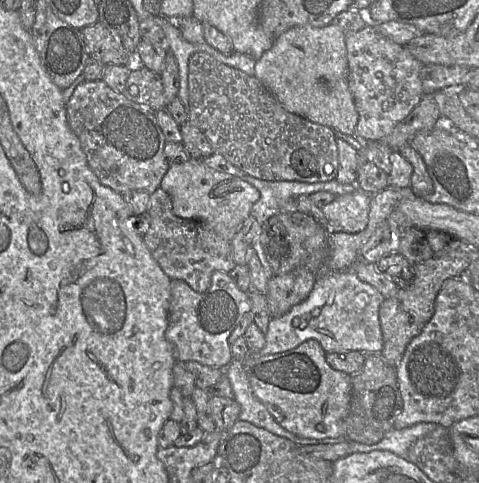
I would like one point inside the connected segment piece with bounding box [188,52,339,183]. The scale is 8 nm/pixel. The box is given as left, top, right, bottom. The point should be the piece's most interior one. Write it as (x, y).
(244, 122)

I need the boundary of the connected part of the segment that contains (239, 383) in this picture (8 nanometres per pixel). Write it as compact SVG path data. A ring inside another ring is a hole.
M232 359L225 368L225 374L232 386L234 399L241 408L239 420L264 428L275 435L291 440L297 445L327 445L338 443L345 439L345 436L324 439L302 438L281 427L264 404L254 396L247 374L243 368L243 360Z

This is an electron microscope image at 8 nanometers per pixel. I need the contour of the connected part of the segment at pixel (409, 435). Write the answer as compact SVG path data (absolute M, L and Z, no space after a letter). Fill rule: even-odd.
M420 422L412 426L395 429L392 428L376 444L362 444L355 441L349 441L350 451L366 453L374 450L390 451L404 459L408 459L409 447L414 441L423 435L434 430L438 424L431 422Z

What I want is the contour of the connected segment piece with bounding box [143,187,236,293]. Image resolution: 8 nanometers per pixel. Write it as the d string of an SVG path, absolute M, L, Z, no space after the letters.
M161 187L150 194L147 212L151 221L143 240L153 258L171 280L183 280L194 291L203 293L210 287L214 271L229 273L236 266L230 242L200 221L176 216L169 195Z

